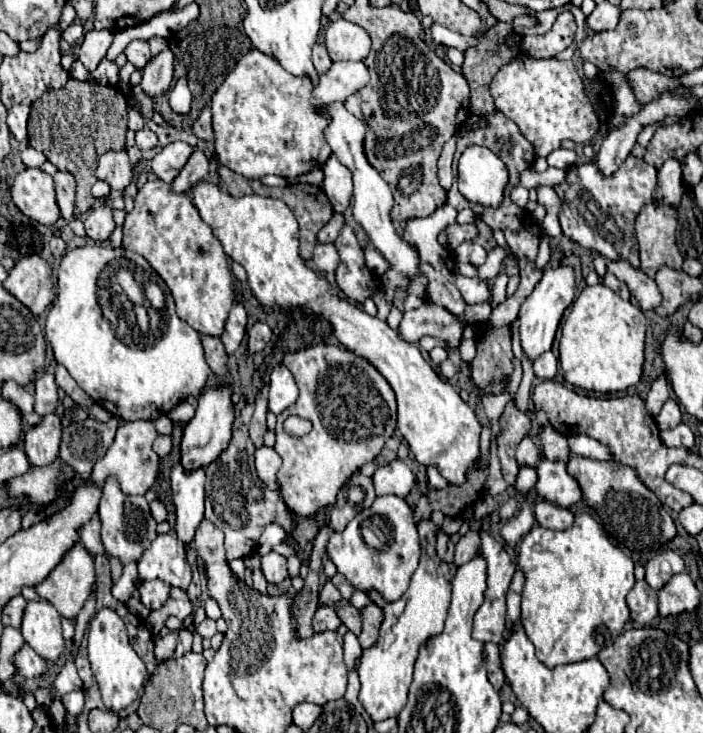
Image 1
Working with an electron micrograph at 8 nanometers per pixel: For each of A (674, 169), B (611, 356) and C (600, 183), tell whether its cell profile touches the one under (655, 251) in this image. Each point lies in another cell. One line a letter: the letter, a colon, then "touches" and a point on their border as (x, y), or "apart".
A: touches (664, 203)
B: apart
C: touches (635, 234)

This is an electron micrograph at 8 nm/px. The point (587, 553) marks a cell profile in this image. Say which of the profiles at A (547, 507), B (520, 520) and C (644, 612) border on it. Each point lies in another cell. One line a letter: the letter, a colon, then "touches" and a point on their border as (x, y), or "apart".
A: touches (556, 529)
B: touches (523, 536)
C: touches (626, 602)

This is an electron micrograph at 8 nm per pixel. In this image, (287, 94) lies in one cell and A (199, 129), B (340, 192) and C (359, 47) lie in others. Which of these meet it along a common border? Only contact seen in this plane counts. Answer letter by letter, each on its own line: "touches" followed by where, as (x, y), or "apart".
A: touches (211, 122)
B: touches (326, 161)
C: touches (348, 60)

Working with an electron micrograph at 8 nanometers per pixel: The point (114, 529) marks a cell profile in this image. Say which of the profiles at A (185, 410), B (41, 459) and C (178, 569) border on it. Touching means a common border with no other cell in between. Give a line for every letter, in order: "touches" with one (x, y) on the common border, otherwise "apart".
A: apart
B: apart
C: touches (146, 548)

